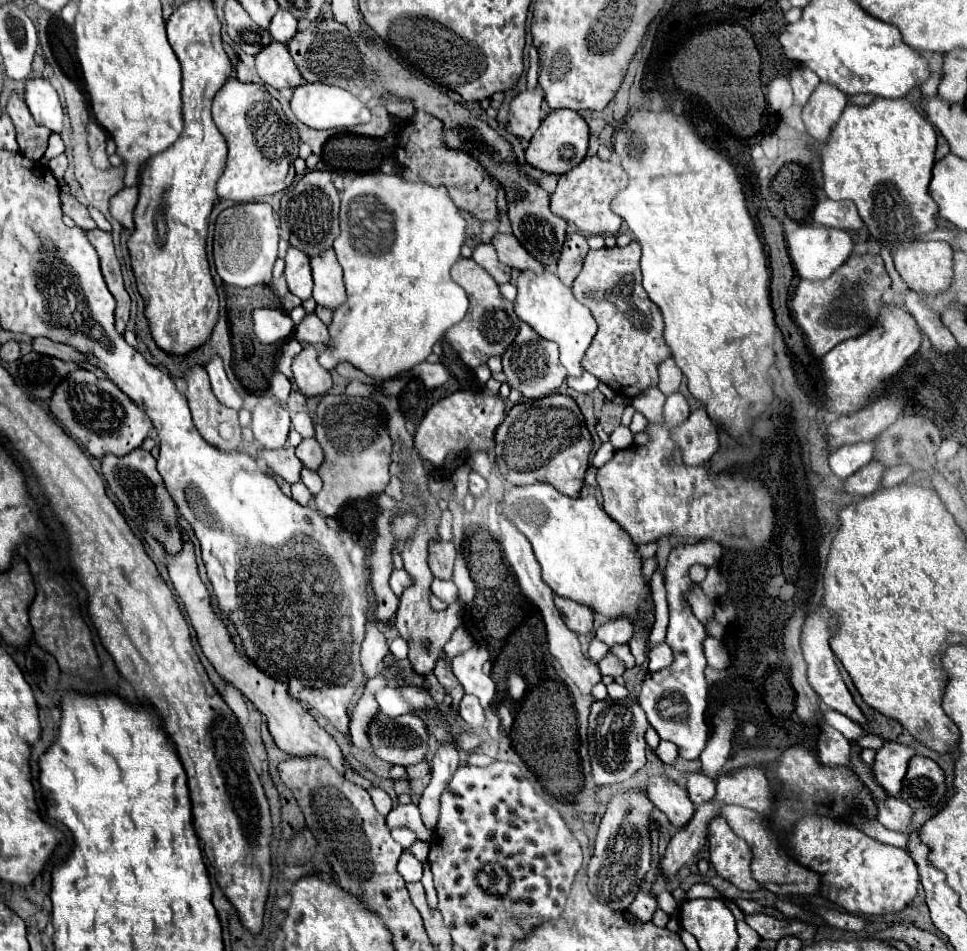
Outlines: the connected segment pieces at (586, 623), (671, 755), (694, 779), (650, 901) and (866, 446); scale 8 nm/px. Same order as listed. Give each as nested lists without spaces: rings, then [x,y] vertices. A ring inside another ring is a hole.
[[[555,597],[555,605],[561,611],[565,625],[569,625],[569,629],[573,629],[575,633],[585,635],[593,629],[593,611],[587,605],[575,603],[565,597]]]
[[[661,741],[659,747],[655,749],[655,753],[657,753],[657,757],[659,757],[665,765],[673,765],[675,759],[679,757],[679,753],[677,753],[677,745],[673,745],[671,741]]]
[[[689,775],[689,781],[687,781],[687,793],[691,797],[691,801],[695,805],[703,805],[707,801],[713,801],[715,797],[715,783],[713,779],[705,777],[705,775]]]
[[[643,885],[643,887],[639,889],[637,897],[635,897],[633,903],[629,905],[629,911],[631,911],[637,919],[641,919],[643,923],[645,923],[645,921],[651,921],[653,913],[657,911],[657,899],[655,899],[653,891],[651,891],[647,885]]]
[[[873,441],[845,445],[845,447],[841,447],[841,449],[837,449],[835,453],[829,455],[829,465],[831,465],[831,469],[833,469],[833,473],[837,477],[847,479],[855,471],[859,471],[861,467],[865,467],[867,463],[871,463],[873,449],[875,449]]]

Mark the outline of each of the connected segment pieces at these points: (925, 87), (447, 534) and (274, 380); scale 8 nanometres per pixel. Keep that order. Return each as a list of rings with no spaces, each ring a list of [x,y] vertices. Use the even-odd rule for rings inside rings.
[[[932,72],[929,79],[921,86],[921,93],[926,97],[933,97],[937,93],[937,88],[941,80],[941,74]]]
[[[443,511],[439,521],[439,537],[441,541],[451,541],[451,513]]]
[[[277,371],[277,373],[271,377],[271,389],[273,389],[273,393],[275,393],[279,399],[287,401],[289,391],[291,391],[291,381],[289,381],[283,373]]]

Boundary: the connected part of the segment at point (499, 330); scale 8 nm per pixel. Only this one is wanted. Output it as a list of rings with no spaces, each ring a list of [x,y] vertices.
[[[461,257],[451,267],[451,277],[455,283],[459,283],[465,289],[465,293],[469,297],[469,311],[457,325],[453,325],[445,333],[445,339],[459,353],[463,363],[467,367],[475,369],[481,363],[487,363],[487,359],[491,355],[503,355],[505,353],[505,349],[513,343],[521,321],[513,311],[513,303],[501,295],[499,285],[493,281],[493,277],[485,269],[481,269],[473,259]]]

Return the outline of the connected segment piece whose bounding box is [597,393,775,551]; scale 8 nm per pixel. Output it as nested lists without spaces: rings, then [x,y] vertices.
[[[673,393],[665,403],[665,425],[647,425],[651,435],[649,445],[631,445],[621,451],[615,451],[611,461],[607,461],[597,471],[597,483],[603,493],[603,509],[611,519],[615,519],[637,545],[657,541],[663,535],[679,535],[691,541],[713,539],[729,549],[741,551],[757,551],[767,547],[773,535],[773,501],[767,487],[759,479],[743,479],[741,475],[715,475],[709,473],[707,465],[687,467],[681,461],[679,449],[673,449],[673,441],[669,439],[669,427],[679,425],[689,417],[687,399],[681,393]]]

